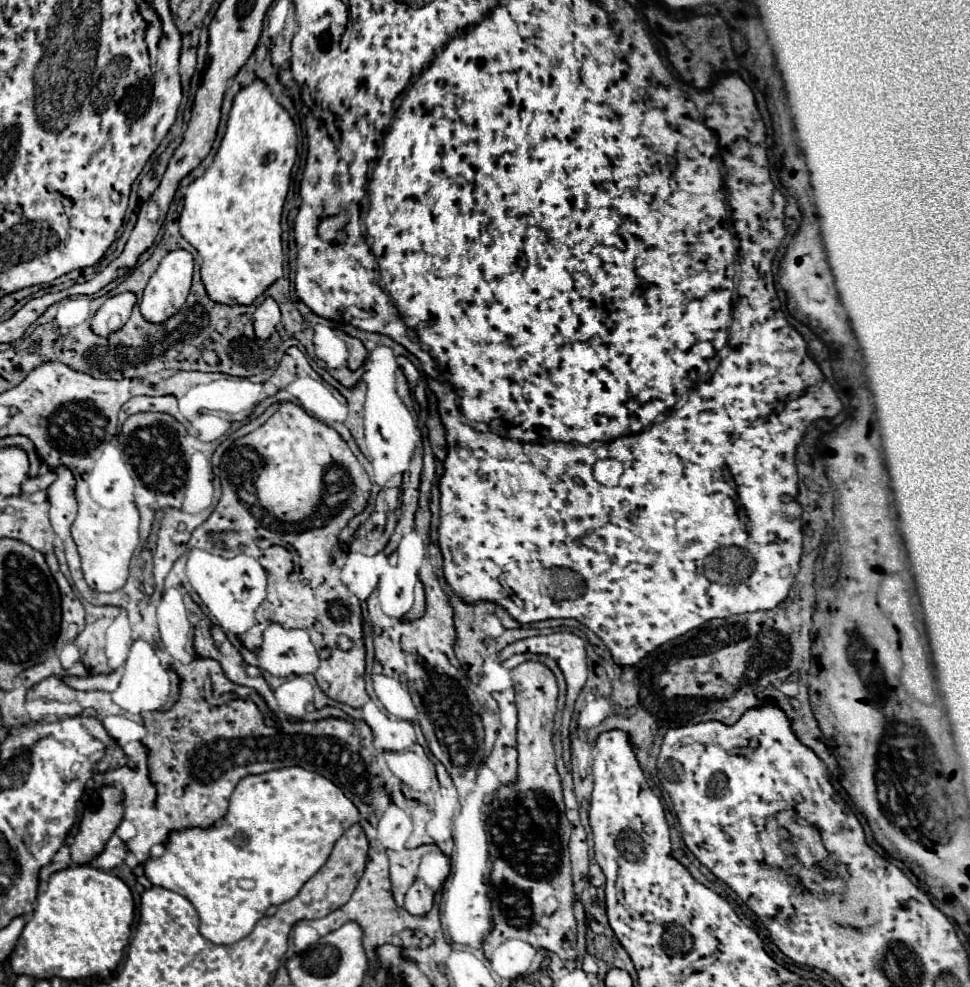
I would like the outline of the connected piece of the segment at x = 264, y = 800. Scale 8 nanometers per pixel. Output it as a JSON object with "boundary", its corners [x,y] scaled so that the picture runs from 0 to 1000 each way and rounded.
{"boundary":[[[293,777],[293,779],[270,783],[270,785],[256,785],[243,795],[243,799],[239,803],[239,810],[237,810],[237,818],[235,818],[235,830],[231,830],[229,836],[219,836],[214,840],[190,840],[190,842],[177,844],[173,854],[171,854],[171,864],[167,868],[155,868],[148,876],[148,882],[151,882],[151,889],[155,891],[157,897],[186,905],[188,909],[192,909],[202,919],[202,923],[206,927],[206,933],[208,933],[206,935],[206,945],[214,953],[219,953],[223,957],[239,957],[239,955],[252,951],[254,947],[258,947],[264,933],[272,929],[272,925],[278,917],[291,917],[293,913],[299,913],[309,903],[309,899],[336,874],[336,870],[340,868],[342,858],[351,850],[351,846],[369,832],[371,832],[371,824],[365,818],[365,814],[342,791],[338,791],[336,787],[332,787],[328,783],[315,781],[311,777]]]}

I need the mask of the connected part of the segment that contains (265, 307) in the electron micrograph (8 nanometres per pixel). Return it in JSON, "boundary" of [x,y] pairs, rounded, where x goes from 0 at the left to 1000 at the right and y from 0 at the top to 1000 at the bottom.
{"boundary":[[[274,301],[270,309],[266,309],[262,317],[262,335],[266,343],[276,343],[282,335],[285,329],[289,327],[289,313],[287,307],[280,301]]]}

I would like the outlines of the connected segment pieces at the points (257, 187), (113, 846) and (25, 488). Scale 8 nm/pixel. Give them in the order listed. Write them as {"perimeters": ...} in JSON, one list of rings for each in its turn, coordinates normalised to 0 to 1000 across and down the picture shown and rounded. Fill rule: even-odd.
{"perimeters":[[[[262,82],[241,98],[233,135],[221,165],[206,181],[192,189],[190,210],[186,216],[186,236],[208,262],[208,287],[221,307],[241,309],[243,305],[245,309],[260,309],[266,299],[293,279],[289,218],[299,189],[299,173],[305,163],[305,147],[305,129],[274,86]]],[[[115,846],[113,852],[109,854],[107,862],[99,868],[97,878],[113,882],[113,880],[124,878],[128,874],[128,868],[130,868],[130,856],[128,856],[128,852],[122,846]]],[[[49,477],[47,481],[41,481],[41,483],[31,483],[23,489],[23,499],[35,499],[35,497],[45,497],[49,495],[54,489],[58,487],[58,481],[56,477]]]]}

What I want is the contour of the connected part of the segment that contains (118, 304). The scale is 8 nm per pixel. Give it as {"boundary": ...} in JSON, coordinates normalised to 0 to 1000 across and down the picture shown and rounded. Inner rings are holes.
{"boundary":[[[124,297],[124,299],[111,301],[93,325],[95,337],[109,341],[109,339],[122,335],[124,331],[128,331],[128,327],[132,325],[132,321],[136,317],[138,307],[140,307],[138,297]]]}

